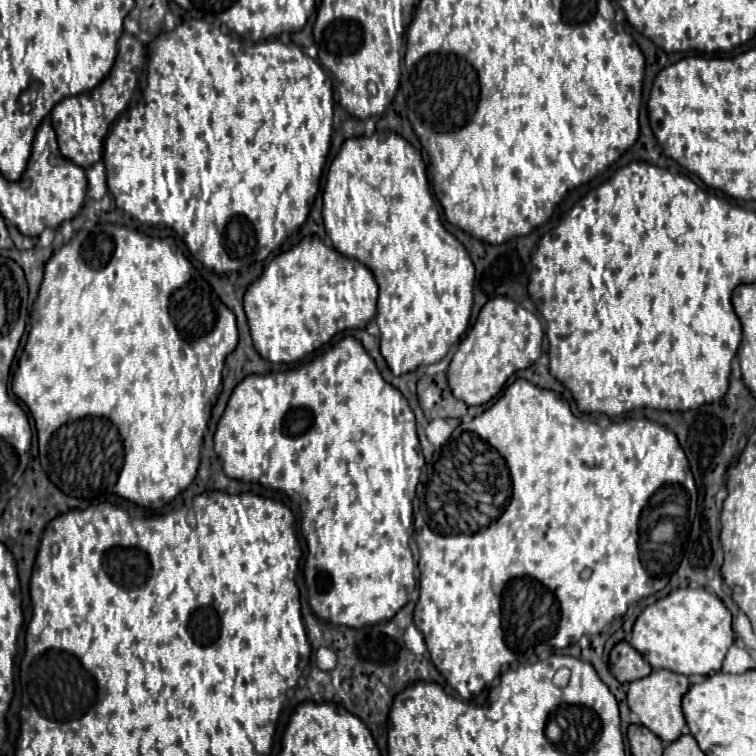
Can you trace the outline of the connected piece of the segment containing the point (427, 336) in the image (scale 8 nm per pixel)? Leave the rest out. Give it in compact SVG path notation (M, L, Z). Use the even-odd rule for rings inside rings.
M391 130L345 140L327 172L323 222L333 248L349 258L361 260L375 274L379 284L375 322L381 330L381 354L393 374L399 376L439 362L469 326L475 268L465 246L441 224L419 150Z

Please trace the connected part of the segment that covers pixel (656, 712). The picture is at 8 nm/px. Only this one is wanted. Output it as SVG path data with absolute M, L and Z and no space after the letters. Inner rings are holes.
M653 670L649 676L635 680L629 684L627 702L629 708L639 716L641 724L645 724L653 734L657 734L665 744L671 744L683 734L685 718L681 712L681 698L689 690L689 680L683 674L671 670Z

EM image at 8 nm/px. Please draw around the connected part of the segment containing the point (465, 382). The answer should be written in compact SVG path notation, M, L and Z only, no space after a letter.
M505 296L491 298L481 308L473 328L459 342L447 368L447 382L453 396L469 406L489 402L499 394L499 390L515 370L531 366L541 356L541 344L543 326L533 312L525 310L513 300L505 300Z

